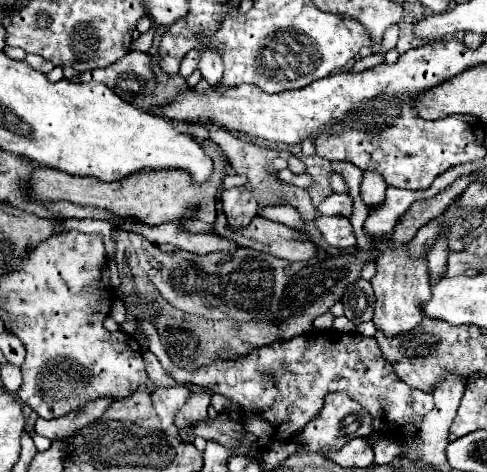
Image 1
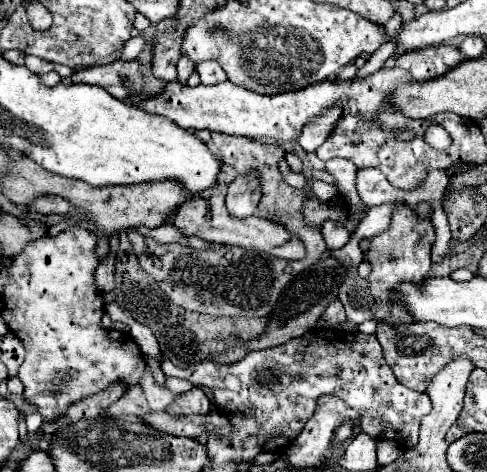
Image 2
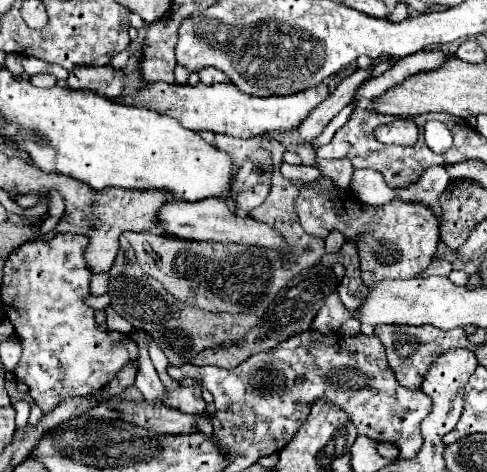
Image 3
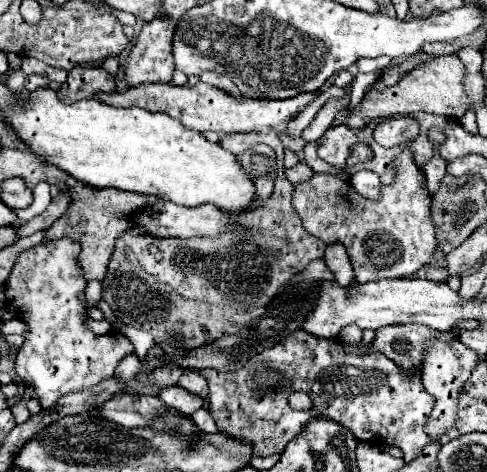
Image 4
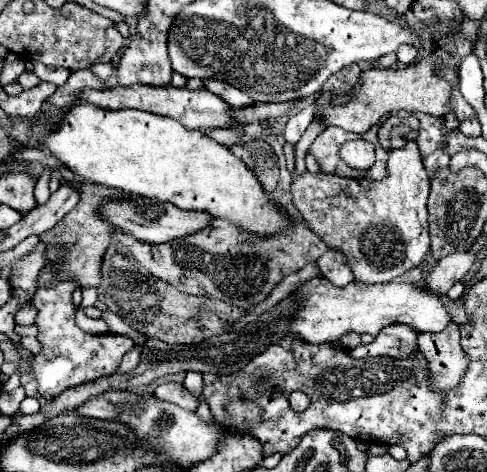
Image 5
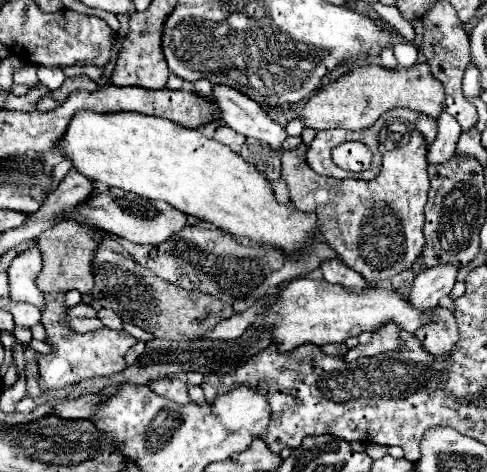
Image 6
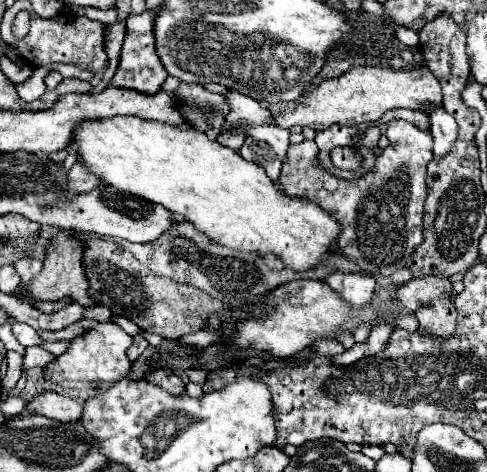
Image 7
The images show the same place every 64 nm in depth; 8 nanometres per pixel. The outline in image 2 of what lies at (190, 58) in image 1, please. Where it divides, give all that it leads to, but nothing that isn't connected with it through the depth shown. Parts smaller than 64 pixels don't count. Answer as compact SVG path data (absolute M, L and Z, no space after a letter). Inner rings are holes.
M182 56L180 62L178 62L178 82L186 82L188 76L194 72L196 64L192 64L192 60L188 60L188 56Z

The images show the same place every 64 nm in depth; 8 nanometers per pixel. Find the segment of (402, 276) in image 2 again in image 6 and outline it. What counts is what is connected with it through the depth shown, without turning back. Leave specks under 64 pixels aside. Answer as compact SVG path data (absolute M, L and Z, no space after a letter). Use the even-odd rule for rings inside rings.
M412 130L404 146L386 152L380 176L370 182L320 176L302 160L306 150L308 146L298 146L282 154L282 180L290 188L292 204L300 212L318 216L316 224L326 244L338 252L348 268L362 274L370 284L408 270L420 258L426 244L422 228L430 180L426 172L428 148L422 134Z

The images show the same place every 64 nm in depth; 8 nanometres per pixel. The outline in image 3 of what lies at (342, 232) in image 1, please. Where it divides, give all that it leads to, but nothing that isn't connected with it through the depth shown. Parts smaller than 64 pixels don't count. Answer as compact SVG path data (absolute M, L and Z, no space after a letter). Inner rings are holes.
M330 232L328 236L326 236L326 252L336 252L336 250L340 250L340 246L344 244L346 240L344 240L344 234L342 232Z

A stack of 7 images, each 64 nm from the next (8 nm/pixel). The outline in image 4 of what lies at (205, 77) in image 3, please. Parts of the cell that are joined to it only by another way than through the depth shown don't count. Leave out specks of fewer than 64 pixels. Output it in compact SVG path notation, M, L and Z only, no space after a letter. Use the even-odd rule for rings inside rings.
M202 72L202 74L200 74L200 80L202 80L202 82L206 82L206 84L218 86L218 88L222 88L222 90L230 92L232 96L240 96L240 92L238 92L236 84L234 84L228 76L224 76L224 74L218 74L218 72Z

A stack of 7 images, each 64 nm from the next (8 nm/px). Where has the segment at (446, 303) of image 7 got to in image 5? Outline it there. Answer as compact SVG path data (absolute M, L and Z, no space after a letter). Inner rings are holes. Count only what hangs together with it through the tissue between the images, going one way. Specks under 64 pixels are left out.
M452 322L442 332L422 332L418 346L424 358L428 360L432 388L440 394L446 394L456 388L470 364L466 352L460 346L458 326Z

